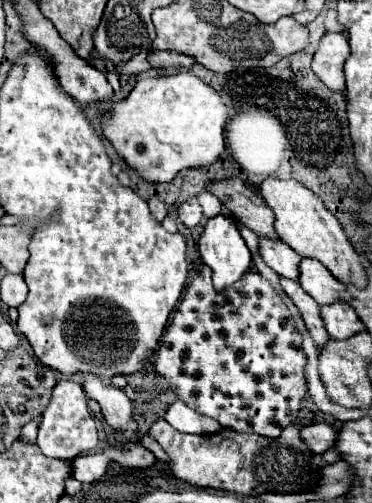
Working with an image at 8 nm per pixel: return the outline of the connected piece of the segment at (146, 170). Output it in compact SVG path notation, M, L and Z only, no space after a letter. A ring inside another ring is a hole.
M178 72L172 76L144 78L136 82L130 94L118 102L112 102L112 110L102 114L102 134L114 146L116 154L136 170L146 182L162 184L172 182L180 170L210 166L224 152L224 126L228 120L228 108L220 96L200 78L188 72Z

